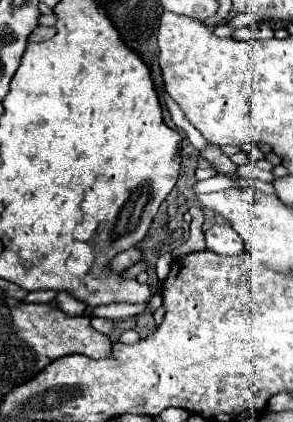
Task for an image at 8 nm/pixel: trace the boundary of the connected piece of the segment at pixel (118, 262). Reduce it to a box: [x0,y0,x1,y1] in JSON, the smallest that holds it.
[108,249,142,273]

